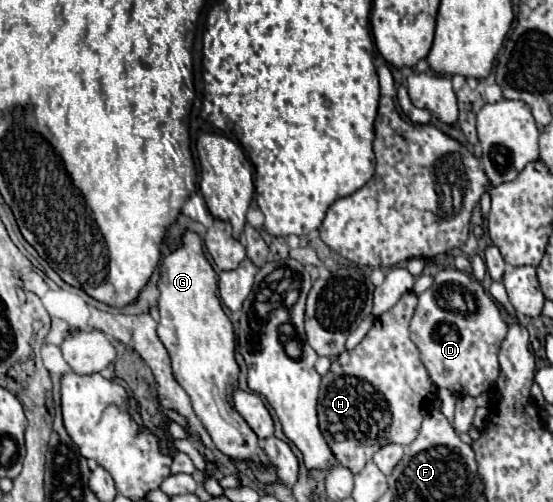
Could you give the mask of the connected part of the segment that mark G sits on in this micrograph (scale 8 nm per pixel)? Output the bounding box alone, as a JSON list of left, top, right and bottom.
[158,232,266,464]

